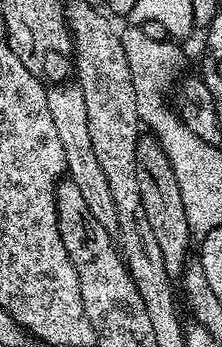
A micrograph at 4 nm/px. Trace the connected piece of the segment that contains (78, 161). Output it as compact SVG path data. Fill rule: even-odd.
M79 85L72 86L51 86L47 87L48 91L48 107L52 113L54 124L60 129L60 140L64 155L66 156L66 174L73 186L78 188L78 192L82 192L82 200L86 202L86 208L90 208L90 212L94 212L94 218L102 224L102 228L106 228L110 232L116 232L118 228L118 212L114 212L114 200L110 197L110 188L106 184L106 175L102 173L102 168L98 164L98 160L94 156L94 148L90 145L90 132L88 125L84 123L86 120L86 100L82 100L82 92Z

